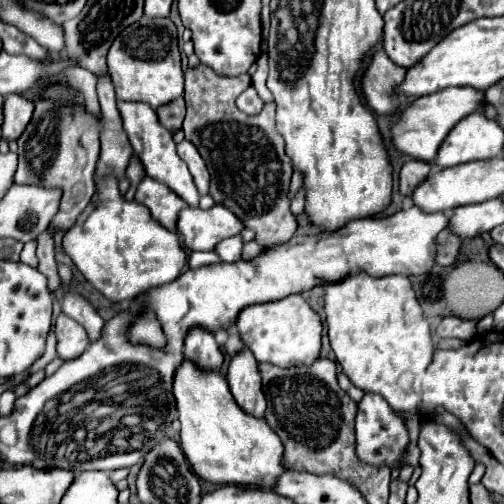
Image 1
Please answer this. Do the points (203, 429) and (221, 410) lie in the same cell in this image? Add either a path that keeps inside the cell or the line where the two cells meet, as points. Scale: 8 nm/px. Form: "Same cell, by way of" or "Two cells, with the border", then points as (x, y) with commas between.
Same cell, by way of (207, 415)

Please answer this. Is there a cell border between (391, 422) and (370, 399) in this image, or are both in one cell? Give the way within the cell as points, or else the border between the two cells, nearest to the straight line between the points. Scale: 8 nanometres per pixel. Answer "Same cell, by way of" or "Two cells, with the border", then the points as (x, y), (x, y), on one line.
Same cell, by way of (383, 411), (371, 406)

